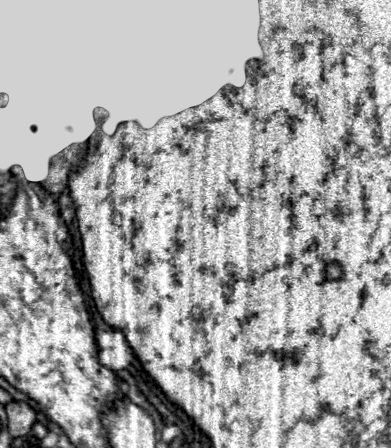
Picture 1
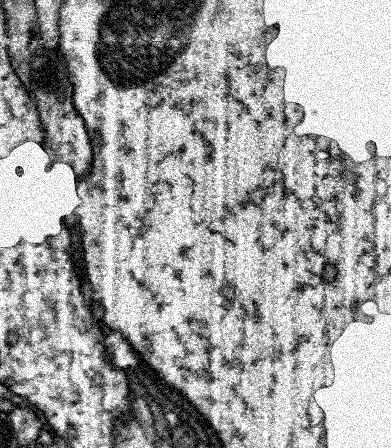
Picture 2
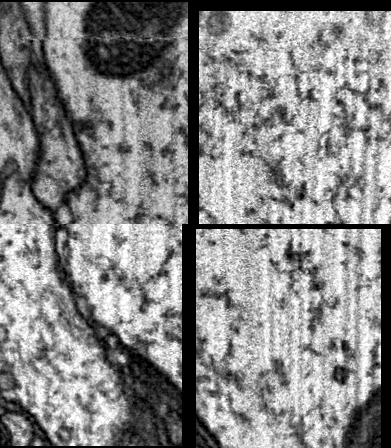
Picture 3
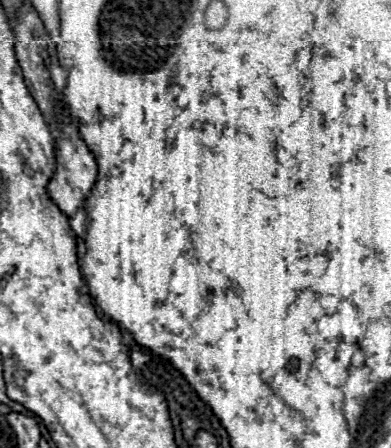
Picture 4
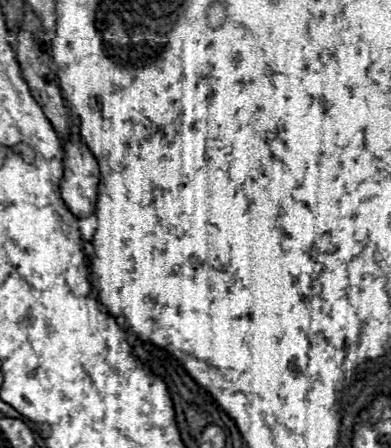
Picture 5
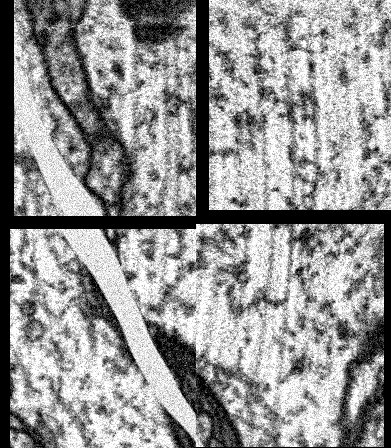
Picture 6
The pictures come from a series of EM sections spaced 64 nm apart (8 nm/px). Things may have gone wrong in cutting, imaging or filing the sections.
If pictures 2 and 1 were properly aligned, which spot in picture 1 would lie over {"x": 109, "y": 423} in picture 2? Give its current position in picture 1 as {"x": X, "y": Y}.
{"x": 110, "y": 424}

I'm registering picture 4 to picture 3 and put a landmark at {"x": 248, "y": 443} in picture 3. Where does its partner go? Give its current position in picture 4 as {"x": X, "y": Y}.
{"x": 255, "y": 432}

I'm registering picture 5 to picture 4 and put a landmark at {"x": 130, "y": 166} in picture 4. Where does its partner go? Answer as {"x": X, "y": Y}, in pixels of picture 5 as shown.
{"x": 131, "y": 172}

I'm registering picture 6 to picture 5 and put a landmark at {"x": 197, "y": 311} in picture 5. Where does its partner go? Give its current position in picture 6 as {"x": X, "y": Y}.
{"x": 197, "y": 299}

